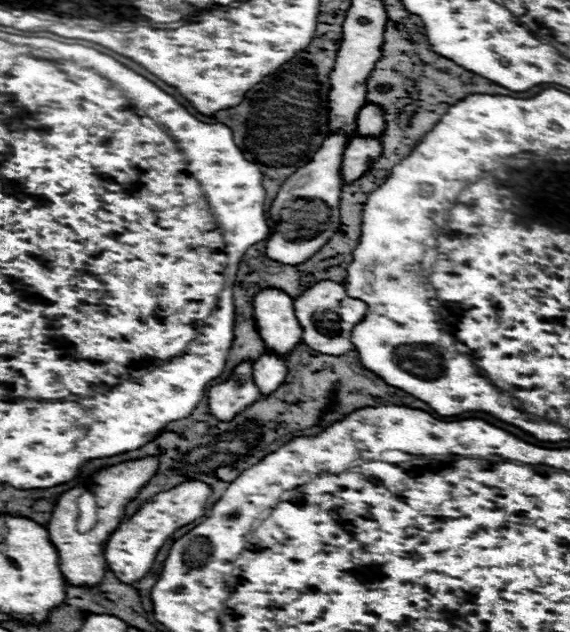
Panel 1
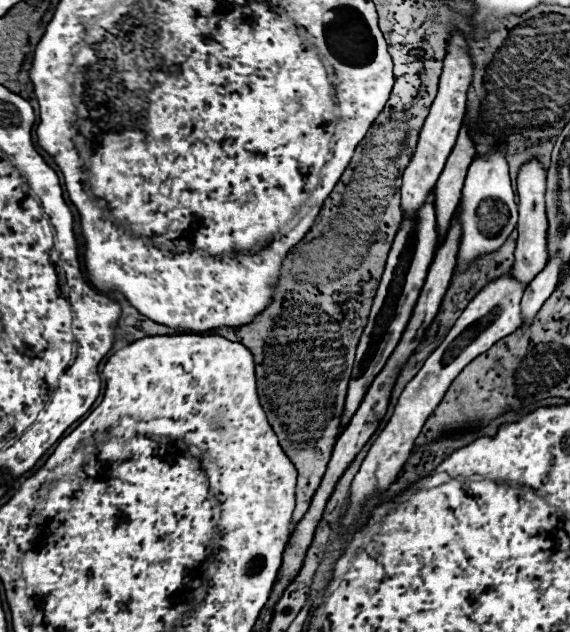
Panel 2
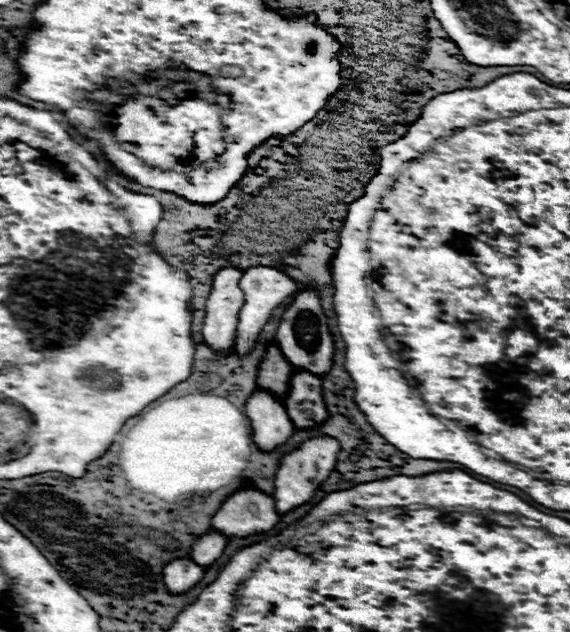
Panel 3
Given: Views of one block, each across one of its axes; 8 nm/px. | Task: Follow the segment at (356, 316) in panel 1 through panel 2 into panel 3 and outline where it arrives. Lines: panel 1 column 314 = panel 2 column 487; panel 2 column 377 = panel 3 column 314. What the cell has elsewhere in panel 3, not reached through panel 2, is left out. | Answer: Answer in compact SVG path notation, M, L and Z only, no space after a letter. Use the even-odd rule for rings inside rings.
M312 438L312 440L304 442L292 454L284 456L282 466L276 474L276 486L274 486L274 494L272 494L278 516L284 516L284 514L292 512L294 508L310 502L314 492L320 488L320 484L332 474L332 470L336 466L338 452L340 452L340 444L336 440L332 440L332 438Z

